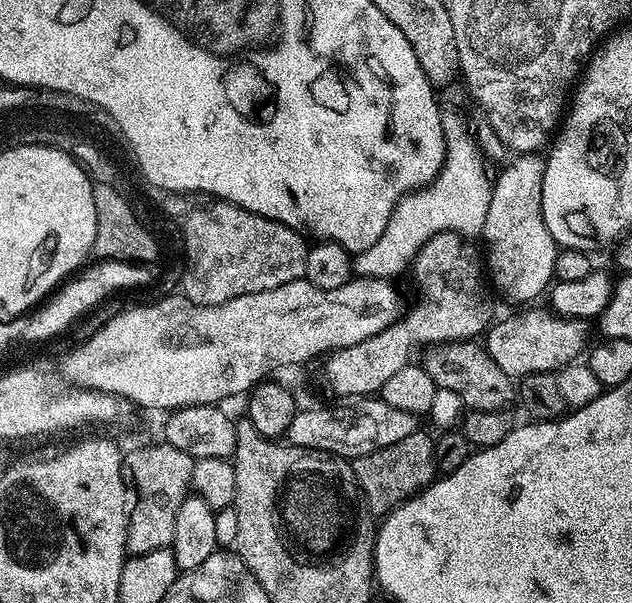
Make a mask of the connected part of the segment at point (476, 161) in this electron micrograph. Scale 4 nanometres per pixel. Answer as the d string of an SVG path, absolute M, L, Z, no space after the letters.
M446 112L442 118L445 131L445 163L437 180L424 189L414 191L391 211L383 235L371 243L362 253L353 257L353 271L358 278L377 279L392 282L401 272L408 270L414 258L435 235L439 233L459 233L470 239L476 238L487 223L487 207L491 207L493 186L491 177L485 174L481 155L477 151L465 121L457 113Z

